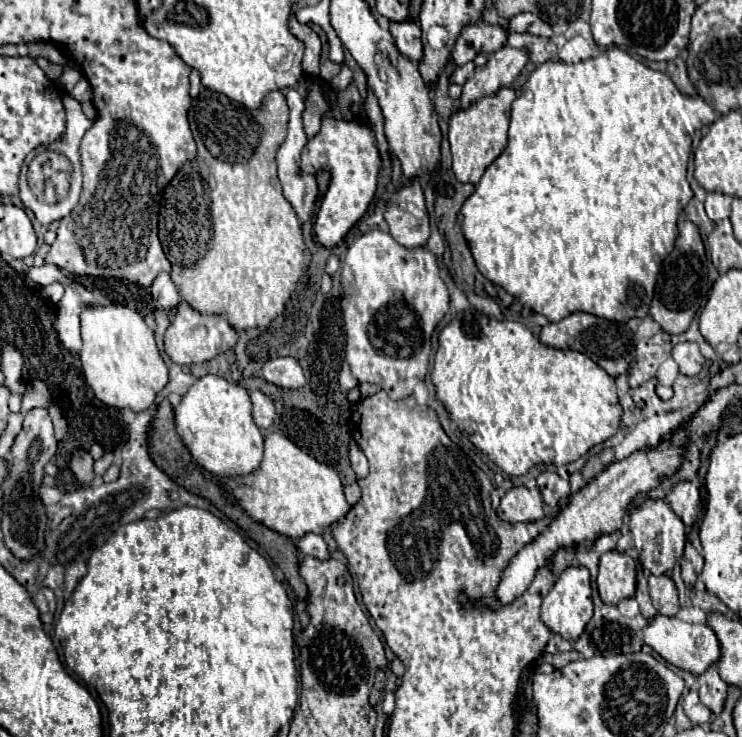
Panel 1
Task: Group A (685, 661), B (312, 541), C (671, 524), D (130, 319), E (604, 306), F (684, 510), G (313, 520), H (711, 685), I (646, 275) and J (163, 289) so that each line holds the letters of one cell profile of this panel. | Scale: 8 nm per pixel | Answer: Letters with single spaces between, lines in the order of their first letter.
A
B
C
D
E I
F
G
H
J

